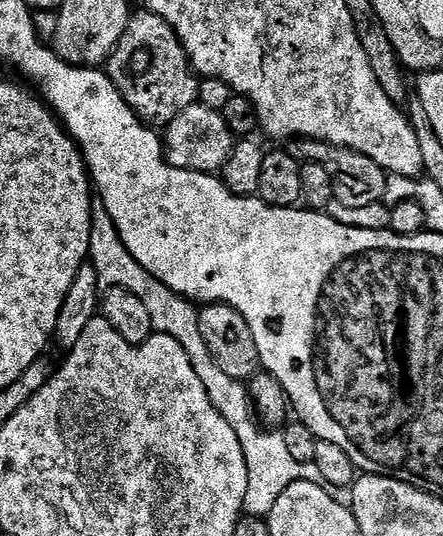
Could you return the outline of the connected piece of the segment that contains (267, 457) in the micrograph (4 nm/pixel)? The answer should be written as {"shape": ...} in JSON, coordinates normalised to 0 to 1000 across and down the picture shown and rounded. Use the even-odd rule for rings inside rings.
{"shape":[[[217,375],[208,381],[208,440],[203,442],[203,494],[221,509],[228,537],[273,535],[293,539],[302,554],[321,554],[330,576],[339,576],[339,599],[345,619],[393,629],[411,651],[420,651],[420,666],[429,666],[429,681],[438,681],[438,696],[447,696],[456,718],[465,718],[465,733],[474,733],[474,748],[483,748],[483,763],[510,778],[519,800],[546,823],[546,845],[560,869],[560,903],[551,929],[551,953],[558,959],[603,965],[619,950],[619,935],[646,920],[655,905],[675,894],[722,894],[711,862],[675,866],[652,847],[637,810],[623,800],[591,800],[582,776],[569,756],[562,724],[540,707],[510,703],[501,688],[483,674],[474,651],[465,644],[465,629],[451,612],[451,580],[411,550],[395,550],[366,524],[357,524],[284,465],[248,397],[239,397],[235,381]]]}

